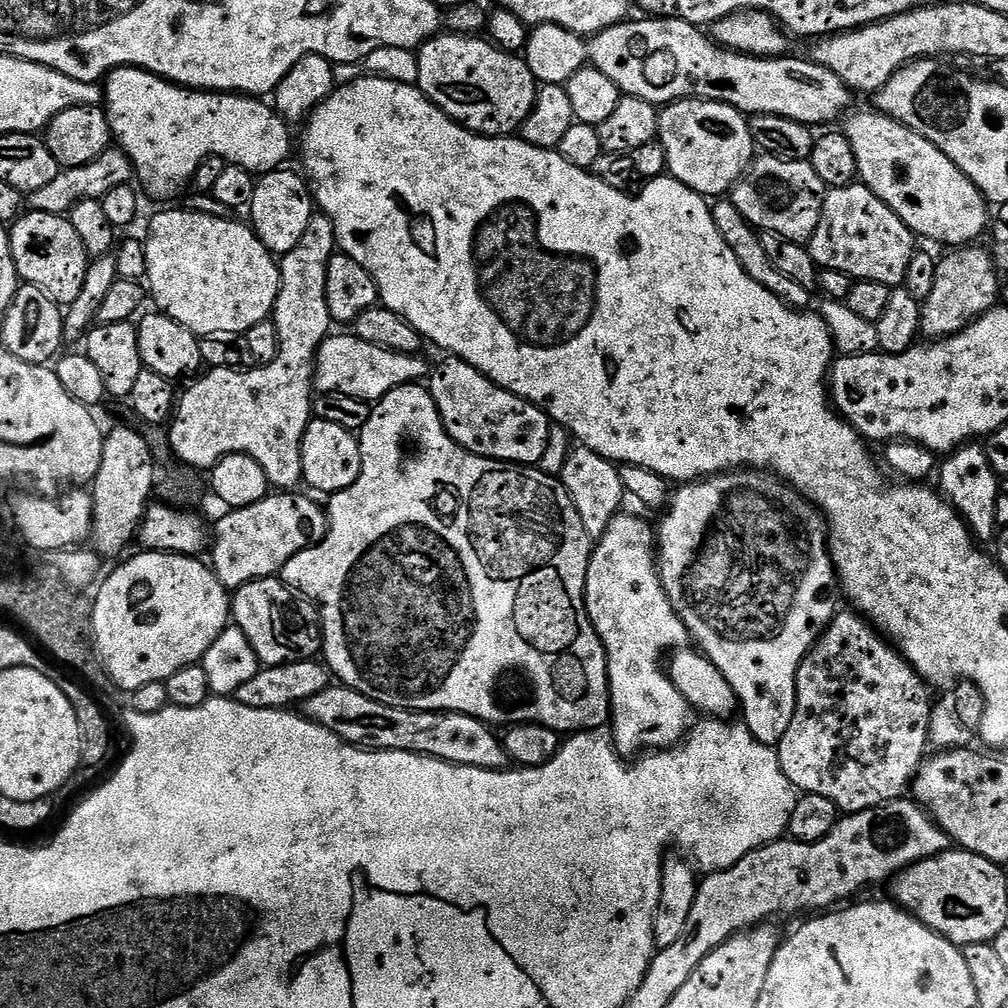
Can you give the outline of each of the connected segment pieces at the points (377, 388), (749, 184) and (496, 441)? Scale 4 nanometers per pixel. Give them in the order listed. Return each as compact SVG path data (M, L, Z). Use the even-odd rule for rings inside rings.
M332 334L316 351L314 388L317 393L341 392L350 398L375 402L402 384L423 381L423 376L425 379L429 375L430 364L422 357L420 354L407 356L394 350L386 350L382 346L374 346L354 334Z
M760 154L732 187L730 199L753 228L760 232L773 232L783 240L804 244L811 240L820 221L825 191L822 178L814 174L809 161L786 162L782 158Z
M449 355L430 372L430 391L444 430L475 456L521 466L539 465L552 429L548 415L521 396L508 392L459 356Z

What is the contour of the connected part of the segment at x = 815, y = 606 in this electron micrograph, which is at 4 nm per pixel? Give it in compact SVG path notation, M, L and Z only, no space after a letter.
M725 470L715 476L701 479L699 482L688 482L677 487L670 503L667 505L664 517L658 524L658 571L660 581L678 614L688 627L689 637L696 640L695 647L703 655L708 657L718 670L730 682L730 686L736 695L736 703L742 709L744 716L742 723L748 727L750 734L758 742L769 746L779 745L780 740L790 730L790 718L794 718L794 706L796 705L796 675L798 666L804 661L807 654L820 635L824 633L828 623L838 611L838 605L832 601L832 588L834 592L834 574L831 567L831 559L826 549L826 522L821 513L809 504L795 488L784 483L779 476L772 475L767 470Z

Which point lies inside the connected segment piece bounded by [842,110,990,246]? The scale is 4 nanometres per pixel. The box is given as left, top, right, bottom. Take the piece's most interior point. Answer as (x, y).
(934, 199)

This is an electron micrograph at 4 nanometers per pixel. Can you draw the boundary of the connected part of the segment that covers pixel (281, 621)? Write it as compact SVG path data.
M283 579L255 580L235 589L230 596L230 616L235 627L250 638L250 646L254 646L261 665L273 668L321 655L324 633L320 613L308 597L297 594Z

